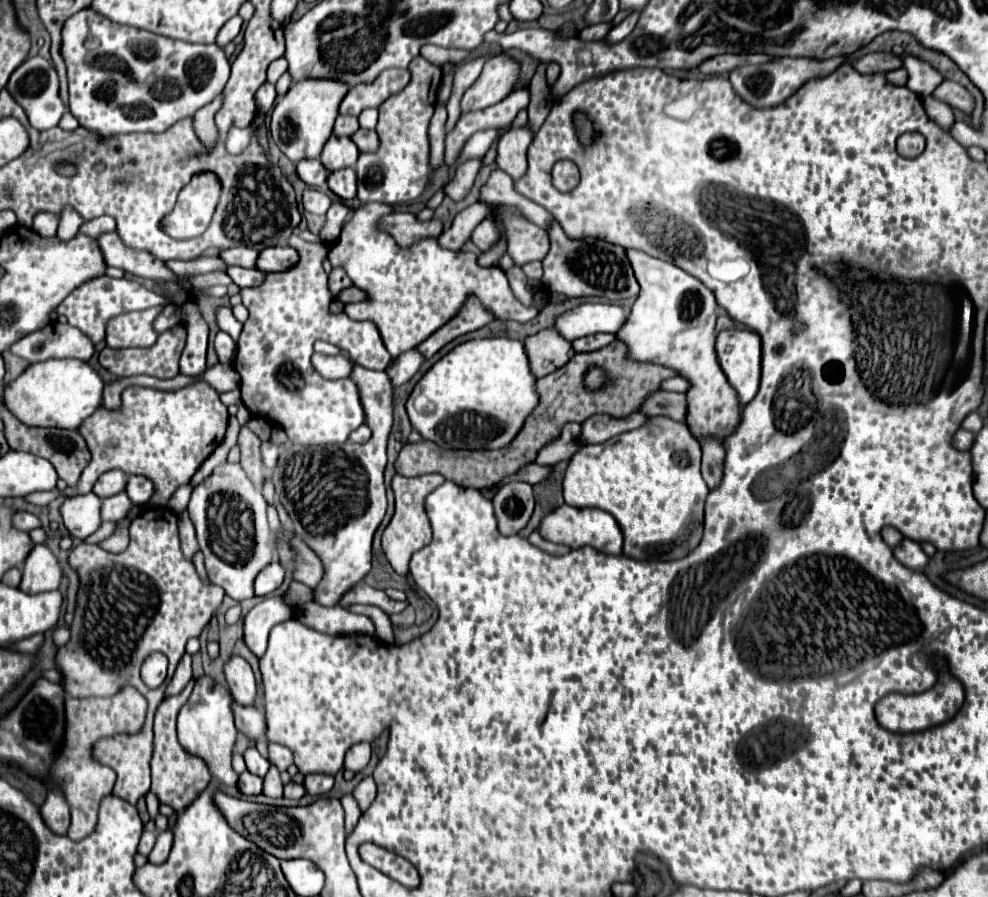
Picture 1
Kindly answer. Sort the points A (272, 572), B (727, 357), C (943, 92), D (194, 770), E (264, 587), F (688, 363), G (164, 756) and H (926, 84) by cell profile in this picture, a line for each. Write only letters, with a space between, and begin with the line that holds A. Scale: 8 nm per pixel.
A E
B
C
D G
F
H

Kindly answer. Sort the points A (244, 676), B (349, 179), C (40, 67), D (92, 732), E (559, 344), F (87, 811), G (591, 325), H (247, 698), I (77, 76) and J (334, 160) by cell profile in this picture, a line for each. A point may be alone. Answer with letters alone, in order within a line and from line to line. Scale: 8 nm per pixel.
A H
B
C
D F
E
G
I
J

